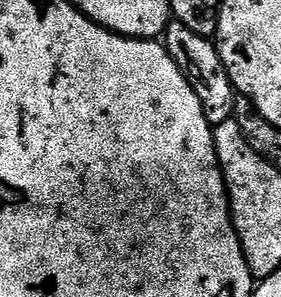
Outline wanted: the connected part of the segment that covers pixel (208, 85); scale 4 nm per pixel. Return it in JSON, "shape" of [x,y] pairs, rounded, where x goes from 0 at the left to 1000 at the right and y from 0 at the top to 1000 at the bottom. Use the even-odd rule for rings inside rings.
{"shape":[[[612,74],[577,125],[577,145],[594,162],[605,195],[619,195],[619,209],[676,276],[690,316],[705,316],[705,330],[726,350],[740,414],[765,424],[833,391],[847,313],[790,209],[779,158],[758,138],[751,148],[719,111],[722,104],[658,81]]]}

